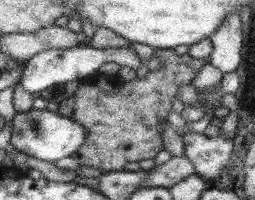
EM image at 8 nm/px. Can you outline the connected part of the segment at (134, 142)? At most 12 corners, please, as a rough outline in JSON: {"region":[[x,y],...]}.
{"region":[[156,49],[120,90],[87,80],[59,115],[74,162],[108,173],[163,150],[160,124],[209,58]]}

